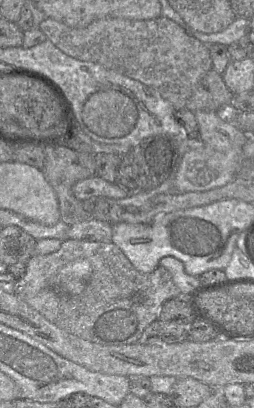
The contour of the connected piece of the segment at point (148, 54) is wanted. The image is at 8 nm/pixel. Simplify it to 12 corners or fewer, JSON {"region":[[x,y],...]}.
{"region":[[164,16],[38,28],[59,50],[157,90],[175,110],[213,68]]}

